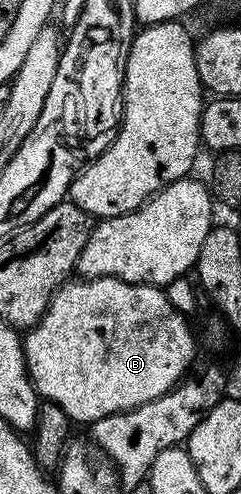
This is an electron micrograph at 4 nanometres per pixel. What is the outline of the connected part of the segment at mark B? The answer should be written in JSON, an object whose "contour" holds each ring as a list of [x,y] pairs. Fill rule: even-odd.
{"contour":[[[119,278],[68,280],[55,291],[38,326],[22,339],[27,374],[40,399],[52,402],[69,415],[72,423],[90,424],[101,416],[124,414],[157,396],[165,396],[188,377],[197,351],[197,338],[187,327],[188,319],[169,304],[158,286],[122,282]]]}

